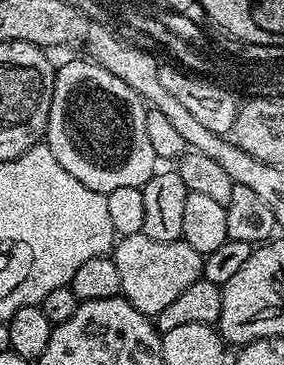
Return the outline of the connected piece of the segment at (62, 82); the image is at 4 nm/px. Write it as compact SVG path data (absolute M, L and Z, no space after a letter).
M86 57L70 59L54 72L52 109L48 109L44 142L52 149L52 157L56 157L56 161L60 161L60 165L64 165L64 169L80 181L80 185L88 185L88 189L99 191L101 195L112 193L112 189L142 187L156 174L156 164L159 162L148 142L147 110L142 96L124 85L116 73L108 73L108 69Z

